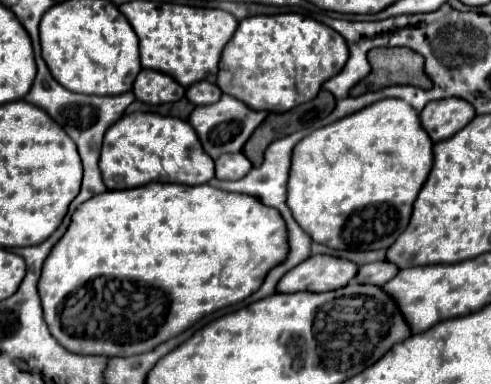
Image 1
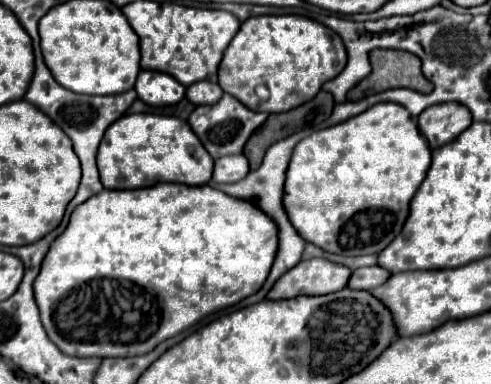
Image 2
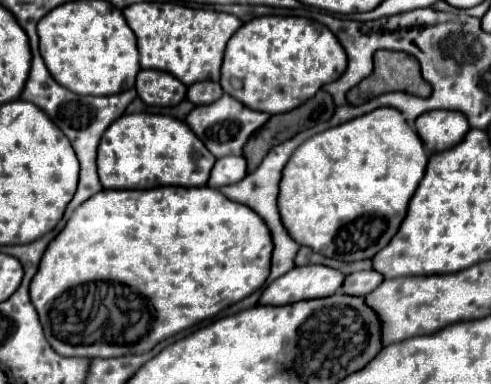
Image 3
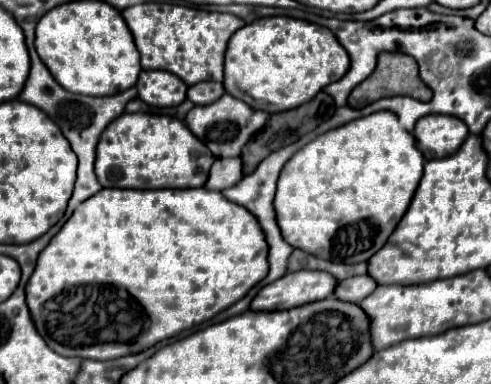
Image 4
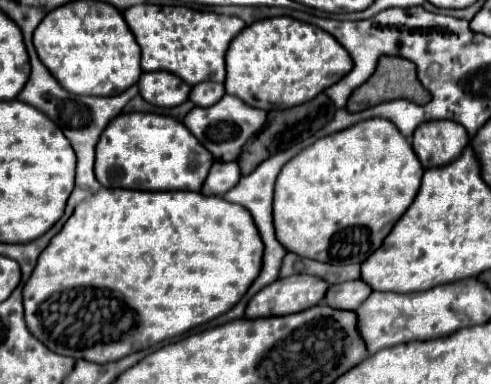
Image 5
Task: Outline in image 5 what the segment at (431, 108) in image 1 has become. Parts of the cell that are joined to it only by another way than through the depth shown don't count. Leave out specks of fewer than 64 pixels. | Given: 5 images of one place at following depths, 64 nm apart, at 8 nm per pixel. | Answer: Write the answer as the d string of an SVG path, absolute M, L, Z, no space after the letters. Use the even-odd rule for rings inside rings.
M438 120L424 126L420 124L420 128L412 134L412 148L424 170L452 164L468 144L468 134L452 120Z

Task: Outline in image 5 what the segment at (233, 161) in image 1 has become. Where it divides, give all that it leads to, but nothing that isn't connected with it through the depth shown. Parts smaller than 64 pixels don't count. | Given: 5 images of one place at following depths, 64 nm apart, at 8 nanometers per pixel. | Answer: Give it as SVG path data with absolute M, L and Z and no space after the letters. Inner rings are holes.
M214 162L200 192L206 196L224 196L230 188L236 186L238 180L240 180L240 168L236 162L232 164Z

